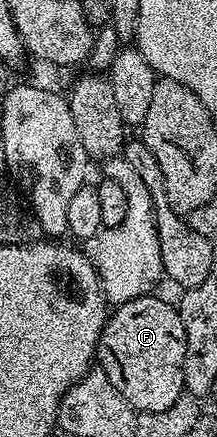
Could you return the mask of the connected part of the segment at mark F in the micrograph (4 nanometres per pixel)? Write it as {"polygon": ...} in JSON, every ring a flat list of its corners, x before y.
{"polygon":[[155,293,142,295,118,304,108,314,97,348,98,370,109,377,113,389,139,413,169,409,185,391,185,325,181,325,178,306,157,296]]}

